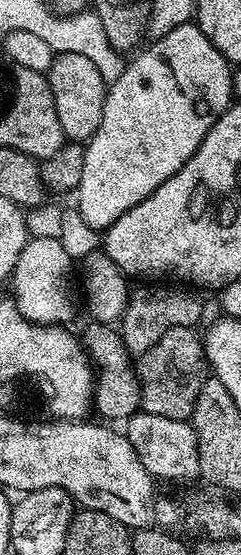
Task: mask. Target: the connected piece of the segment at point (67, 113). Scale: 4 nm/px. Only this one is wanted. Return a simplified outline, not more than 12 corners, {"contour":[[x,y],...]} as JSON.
{"contour":[[84,53],[55,54],[45,76],[69,142],[100,129],[107,79]]}

